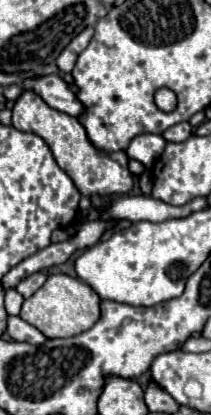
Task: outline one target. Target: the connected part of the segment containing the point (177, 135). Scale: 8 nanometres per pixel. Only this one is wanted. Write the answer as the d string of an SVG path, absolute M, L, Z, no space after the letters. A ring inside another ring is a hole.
M178 122L168 130L164 130L162 136L166 142L184 142L186 138L192 136L192 126L188 122Z

